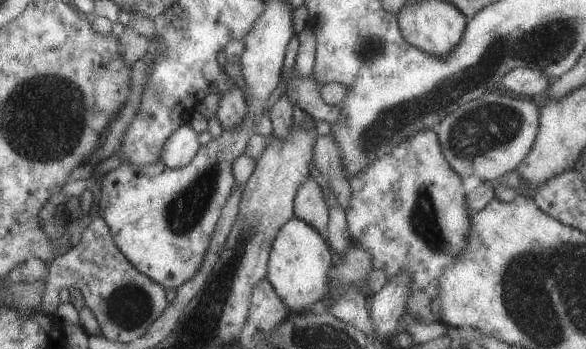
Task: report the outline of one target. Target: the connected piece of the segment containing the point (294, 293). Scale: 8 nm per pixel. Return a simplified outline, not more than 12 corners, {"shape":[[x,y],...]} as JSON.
{"shape":[[293,217],[264,279],[289,313],[321,300],[333,253]]}

